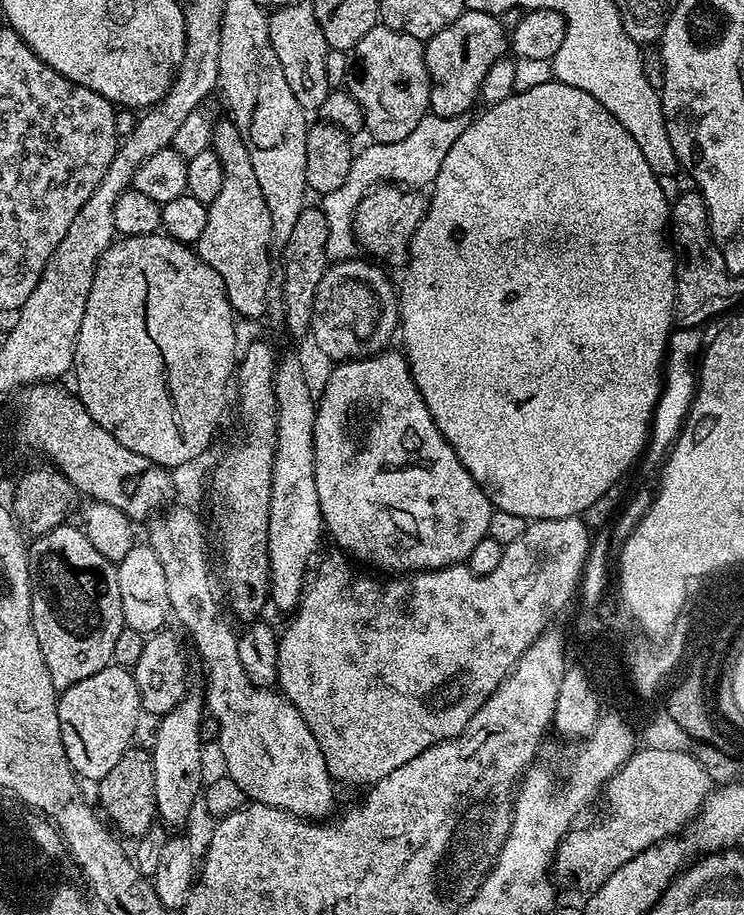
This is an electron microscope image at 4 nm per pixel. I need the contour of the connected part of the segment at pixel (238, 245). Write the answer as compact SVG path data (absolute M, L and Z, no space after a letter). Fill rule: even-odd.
M224 118L212 129L213 152L218 154L218 162L222 162L222 190L218 190L218 198L208 205L206 230L202 230L202 238L194 245L196 255L202 258L218 274L222 274L222 282L226 286L228 301L237 317L265 315L268 307L268 283L274 278L272 264L268 261L268 252L272 248L270 238L270 210L266 210L266 198L262 198L262 186L258 186L258 178L254 174L254 165L250 163L250 150L246 150L246 142L238 134L236 125L231 119Z

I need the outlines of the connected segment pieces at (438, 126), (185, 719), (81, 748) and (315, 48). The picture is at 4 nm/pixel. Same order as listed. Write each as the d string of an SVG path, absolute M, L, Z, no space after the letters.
M429 112L418 122L413 133L399 142L392 143L369 143L370 146L364 150L360 149L353 155L350 174L347 175L346 182L332 192L325 193L320 201L320 207L326 214L327 220L327 254L333 261L353 259L358 252L356 236L352 232L352 223L355 220L355 210L361 202L361 198L371 191L372 187L382 183L395 183L408 188L429 187L436 180L438 170L441 169L442 161L446 154L450 152L450 147L462 136L463 131L467 130L473 120L457 120L457 115L453 118L442 118Z
M189 694L174 706L174 710L159 717L156 737L150 743L154 762L154 798L159 823L176 830L187 825L192 808L198 802L204 780L204 749L206 743L201 728L206 717L206 701L203 695Z
M109 664L107 668L98 670L98 674L90 674L90 678L82 678L82 682L74 682L74 686L63 689L56 702L58 726L62 734L62 746L66 750L66 758L70 762L77 777L84 776L92 782L98 782L110 774L110 769L118 763L118 758L133 747L136 727L140 724L142 709L140 695L136 685L136 677L129 669L119 668L117 664Z
M290 2L275 9L268 17L268 25L274 54L278 54L278 62L282 62L282 74L286 74L290 90L294 90L294 98L298 98L305 110L317 110L326 101L330 91L326 80L326 56L329 47L322 34L322 26L318 26L318 18L311 3Z

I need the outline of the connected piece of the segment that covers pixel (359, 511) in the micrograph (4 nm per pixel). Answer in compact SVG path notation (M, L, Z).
M396 350L385 351L383 354L374 356L366 356L363 360L346 360L335 365L336 368L332 372L332 377L324 384L324 393L319 393L318 403L316 405L316 425L313 432L313 450L314 450L314 474L317 480L318 502L321 504L321 518L323 520L323 527L326 529L327 535L332 535L332 540L339 551L347 554L353 561L361 562L365 560L368 564L373 564L376 568L389 568L389 573L392 574L408 574L413 570L431 570L433 568L448 568L451 564L462 564L467 561L470 550L474 550L474 546L478 546L478 542L482 542L488 536L488 527L490 526L491 514L494 511L492 503L486 498L486 494L478 486L478 482L474 482L474 478L466 470L466 466L462 466L462 462L454 450L446 442L444 435L438 430L438 426L434 422L434 418L430 414L430 410L426 406L426 402L422 398L422 394L418 390L418 386L412 381L412 371L408 369L408 357L404 355L403 351Z

